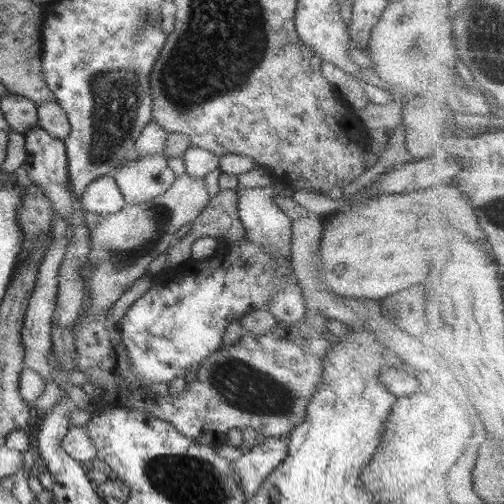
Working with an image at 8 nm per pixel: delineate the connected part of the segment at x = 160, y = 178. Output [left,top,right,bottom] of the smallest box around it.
[112,154,176,205]

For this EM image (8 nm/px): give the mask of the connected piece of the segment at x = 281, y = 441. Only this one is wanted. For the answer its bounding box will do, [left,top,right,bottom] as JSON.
[233,437,288,500]

